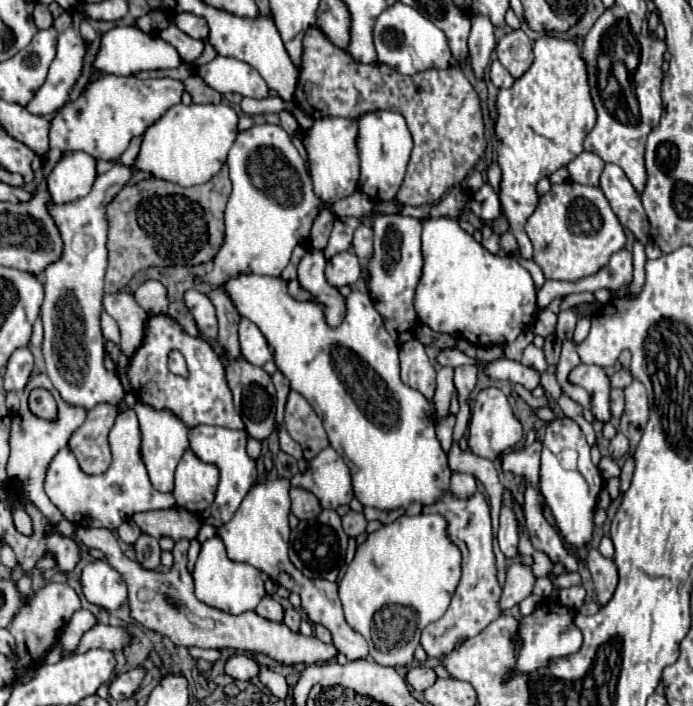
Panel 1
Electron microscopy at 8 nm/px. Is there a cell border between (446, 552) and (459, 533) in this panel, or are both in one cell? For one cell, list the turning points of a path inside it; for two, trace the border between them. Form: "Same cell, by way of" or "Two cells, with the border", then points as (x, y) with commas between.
Two cells, with the border (424, 629), (429, 624), (439, 620), (447, 611), (462, 576), (462, 553), (460, 553), (459, 547), (448, 537), (448, 520), (442, 514), (422, 513)

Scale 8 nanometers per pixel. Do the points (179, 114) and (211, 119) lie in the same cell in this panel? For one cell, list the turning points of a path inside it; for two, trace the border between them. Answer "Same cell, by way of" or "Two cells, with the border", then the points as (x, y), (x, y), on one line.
Same cell, by way of (195, 120)

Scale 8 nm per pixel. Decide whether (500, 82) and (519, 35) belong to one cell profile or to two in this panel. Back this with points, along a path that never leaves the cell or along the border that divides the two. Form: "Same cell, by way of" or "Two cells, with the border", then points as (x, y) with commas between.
Two cells, with the border (498, 59), (499, 62), (501, 62), (501, 64), (509, 71), (509, 74), (511, 74), (511, 76), (513, 76), (514, 79), (516, 79)

